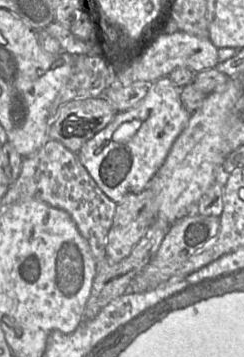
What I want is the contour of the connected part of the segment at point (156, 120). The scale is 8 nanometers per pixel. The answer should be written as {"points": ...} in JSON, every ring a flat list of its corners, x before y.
{"points":[[162,77,149,84,146,96,134,107,118,112,113,120,89,139,76,153,99,188,116,204,127,194,140,193,164,163,174,141,187,126,191,114,180,99,180,89,169,77]]}

